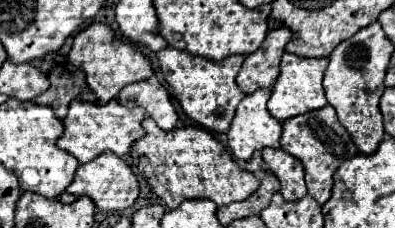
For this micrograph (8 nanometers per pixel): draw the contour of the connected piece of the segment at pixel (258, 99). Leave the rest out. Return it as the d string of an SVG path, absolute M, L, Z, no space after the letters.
M259 88L245 96L227 132L229 148L237 160L247 162L255 150L279 148L281 122L267 110L271 88Z

